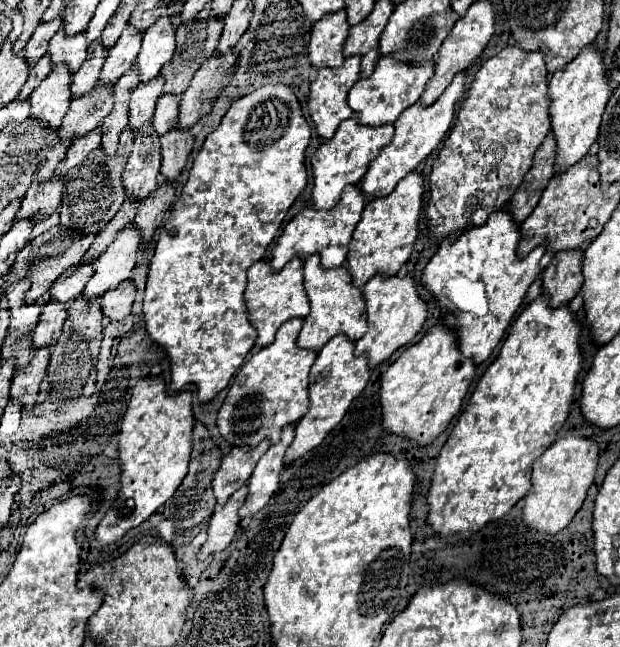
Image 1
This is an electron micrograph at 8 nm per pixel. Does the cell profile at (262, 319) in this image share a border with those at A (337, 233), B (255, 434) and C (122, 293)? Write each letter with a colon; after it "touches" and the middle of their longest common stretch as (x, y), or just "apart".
A: touches (284, 264)
B: touches (279, 327)
C: apart

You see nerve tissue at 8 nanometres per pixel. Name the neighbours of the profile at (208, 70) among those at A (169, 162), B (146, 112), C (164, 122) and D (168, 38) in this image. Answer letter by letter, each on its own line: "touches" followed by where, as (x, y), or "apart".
A: touches (180, 130)
B: apart
C: touches (178, 111)
D: apart

